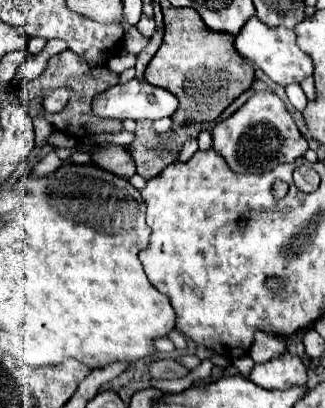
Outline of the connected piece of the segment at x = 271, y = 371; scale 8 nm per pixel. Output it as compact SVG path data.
M288 350L282 352L280 356L262 362L262 364L254 364L252 372L248 374L248 378L268 390L284 390L290 386L298 386L298 384L306 384L308 374L306 374L306 364L300 356L290 354Z

